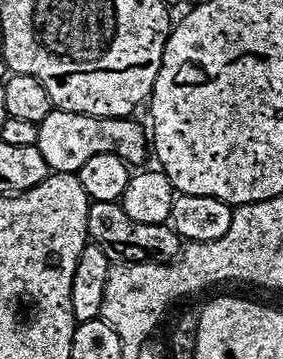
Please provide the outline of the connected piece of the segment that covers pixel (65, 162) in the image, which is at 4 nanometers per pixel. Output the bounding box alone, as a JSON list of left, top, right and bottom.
[38,110,148,173]

